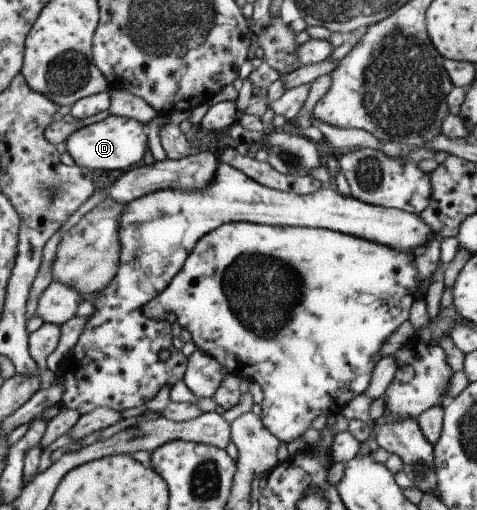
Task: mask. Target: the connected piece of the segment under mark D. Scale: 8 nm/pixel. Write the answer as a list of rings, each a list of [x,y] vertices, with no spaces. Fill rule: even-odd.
[[[109,114],[106,119],[98,123],[84,125],[74,131],[66,139],[64,145],[66,153],[70,155],[77,167],[88,170],[125,172],[136,166],[140,160],[143,161],[144,153],[148,149],[147,128],[136,119]]]

